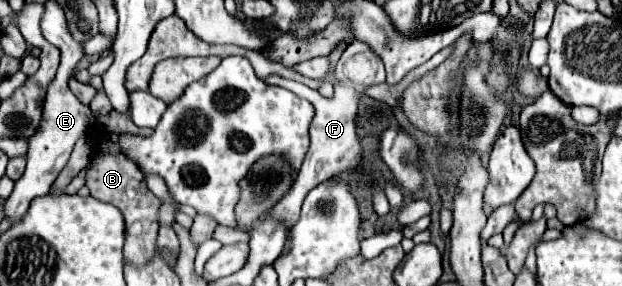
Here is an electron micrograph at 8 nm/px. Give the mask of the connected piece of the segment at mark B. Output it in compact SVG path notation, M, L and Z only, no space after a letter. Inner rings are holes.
M125 154L103 156L87 172L87 186L89 186L93 198L117 206L121 210L121 214L125 216L125 248L123 248L125 262L135 266L135 268L145 266L153 258L153 254L157 250L159 206L161 206L161 202L147 188L141 168L137 164L133 164L133 160L129 160Z

